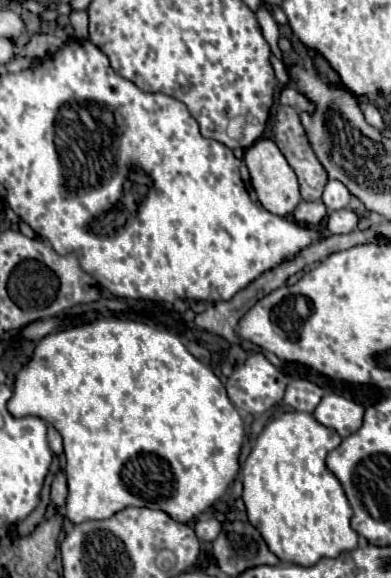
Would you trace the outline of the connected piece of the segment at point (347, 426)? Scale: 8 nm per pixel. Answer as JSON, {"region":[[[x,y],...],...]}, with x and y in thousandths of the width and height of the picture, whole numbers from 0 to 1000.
{"region":[[[847,680],[821,690],[821,697],[801,711],[801,721],[821,735],[857,742],[872,756],[893,756],[893,749],[908,749],[923,739],[928,704],[908,694]]]}

